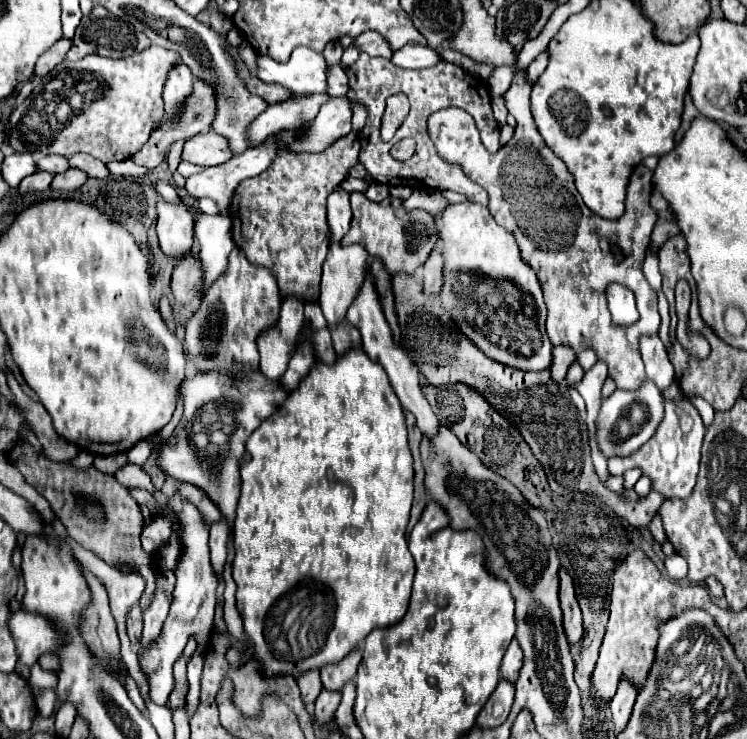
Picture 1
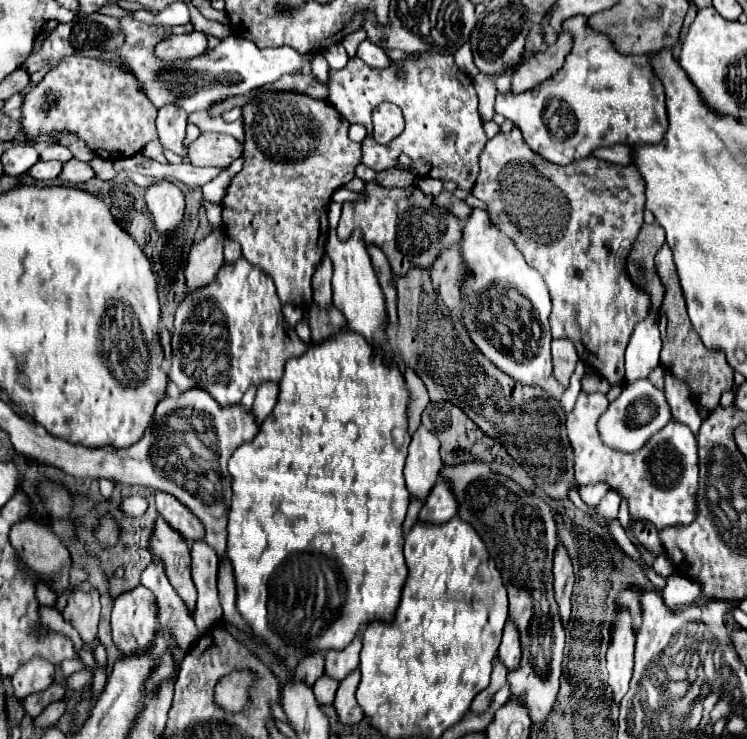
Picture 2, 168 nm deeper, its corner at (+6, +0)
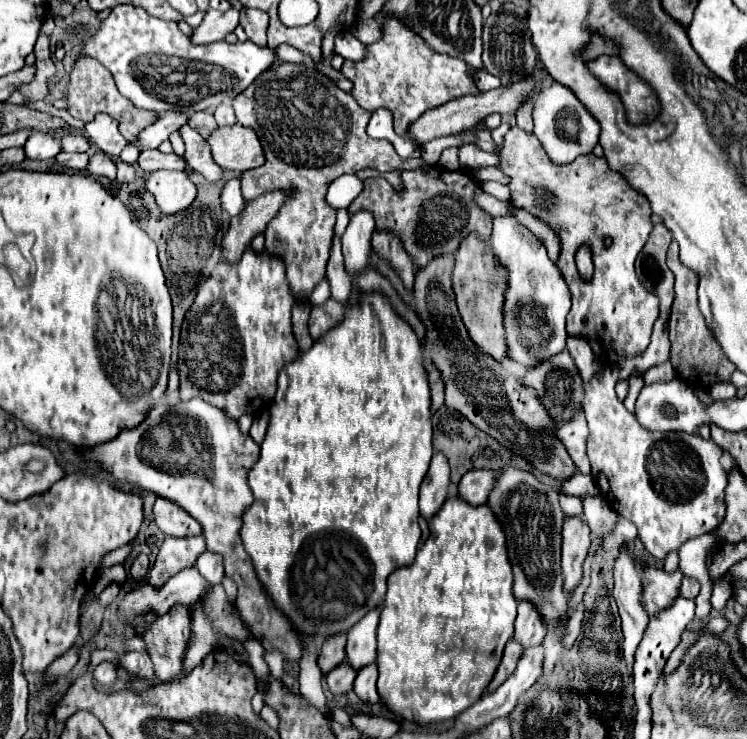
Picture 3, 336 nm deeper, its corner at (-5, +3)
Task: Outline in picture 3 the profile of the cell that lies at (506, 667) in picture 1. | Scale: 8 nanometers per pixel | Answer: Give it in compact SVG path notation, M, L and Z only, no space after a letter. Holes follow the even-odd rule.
M519 602L513 640L517 640L523 648L533 648L543 642L545 634L547 634L547 630L541 622L539 612L529 602Z

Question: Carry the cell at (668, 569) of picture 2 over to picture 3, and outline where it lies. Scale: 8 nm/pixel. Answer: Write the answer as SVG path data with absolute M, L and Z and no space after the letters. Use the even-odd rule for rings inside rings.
M647 568L643 572L643 606L651 616L667 608L679 592L683 574L679 570L667 572L665 568Z

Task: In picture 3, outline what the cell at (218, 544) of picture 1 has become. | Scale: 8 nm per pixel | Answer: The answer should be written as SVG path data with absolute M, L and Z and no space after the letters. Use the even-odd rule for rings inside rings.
M203 552L203 556L199 556L197 560L197 570L199 574L209 582L209 584L221 584L225 570L223 570L223 558L215 552Z

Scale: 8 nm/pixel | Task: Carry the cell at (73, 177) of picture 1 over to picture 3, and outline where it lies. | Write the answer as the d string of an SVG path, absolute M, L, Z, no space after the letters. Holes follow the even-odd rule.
M95 152L89 160L89 166L87 166L87 172L93 174L93 176L105 176L109 180L115 180L115 164L113 160L103 154L103 152Z

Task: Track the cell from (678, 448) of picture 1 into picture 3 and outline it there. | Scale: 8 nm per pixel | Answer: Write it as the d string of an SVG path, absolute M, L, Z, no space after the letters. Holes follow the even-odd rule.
M655 322L653 336L649 348L639 358L625 358L617 366L607 366L601 378L591 378L585 384L585 398L583 410L589 422L589 436L587 436L587 456L591 462L591 474L599 484L603 496L607 496L609 504L619 510L619 514L627 520L633 520L639 530L639 540L643 546L657 558L665 558L669 550L679 550L689 538L701 536L717 528L725 516L725 486L727 486L727 472L721 466L723 450L713 442L705 440L699 434L687 436L687 432L649 432L635 422L635 416L621 404L615 394L617 380L627 380L633 368L649 370L655 364L669 360L669 338L667 338L667 322Z

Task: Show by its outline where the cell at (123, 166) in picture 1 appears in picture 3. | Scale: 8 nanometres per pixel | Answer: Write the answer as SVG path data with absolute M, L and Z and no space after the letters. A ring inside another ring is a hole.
M143 150L139 156L139 168L147 174L157 170L185 170L187 164L177 154L163 154L159 150Z

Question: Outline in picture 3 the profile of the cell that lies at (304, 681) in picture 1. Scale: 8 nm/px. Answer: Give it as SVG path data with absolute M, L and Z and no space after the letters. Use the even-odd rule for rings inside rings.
M335 634L323 642L317 658L317 664L323 670L323 674L331 672L335 666L339 666L345 660L345 640L347 640L345 634Z

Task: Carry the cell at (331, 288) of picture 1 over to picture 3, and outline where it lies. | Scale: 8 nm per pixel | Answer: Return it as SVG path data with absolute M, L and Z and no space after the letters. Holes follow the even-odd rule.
M323 278L323 280L317 284L317 288L313 290L313 294L311 294L309 302L311 302L313 306L319 306L319 304L327 302L329 298L331 298L331 286L329 286L329 280L327 280L327 278Z

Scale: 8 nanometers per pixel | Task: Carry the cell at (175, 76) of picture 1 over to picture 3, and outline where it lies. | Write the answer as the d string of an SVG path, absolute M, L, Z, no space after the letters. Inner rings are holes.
M189 124L181 126L179 134L185 142L185 160L193 170L203 174L209 182L223 178L223 170L211 158L211 150L209 150L207 140L201 138L201 134L197 130L193 130Z

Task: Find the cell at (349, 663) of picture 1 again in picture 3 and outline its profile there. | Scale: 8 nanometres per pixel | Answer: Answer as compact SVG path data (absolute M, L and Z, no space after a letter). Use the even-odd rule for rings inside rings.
M379 608L371 610L367 616L363 616L363 620L359 620L359 624L355 624L355 628L349 630L347 634L347 646L345 646L345 654L347 654L347 662L351 664L351 668L361 670L367 664L373 664L377 658L377 640L375 640L375 630L377 630L377 622L379 622Z

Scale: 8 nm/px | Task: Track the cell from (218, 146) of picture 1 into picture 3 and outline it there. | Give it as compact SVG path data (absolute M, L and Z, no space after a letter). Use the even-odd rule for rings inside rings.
M241 124L217 128L207 142L211 146L215 164L219 164L223 170L245 172L265 162L257 134Z

